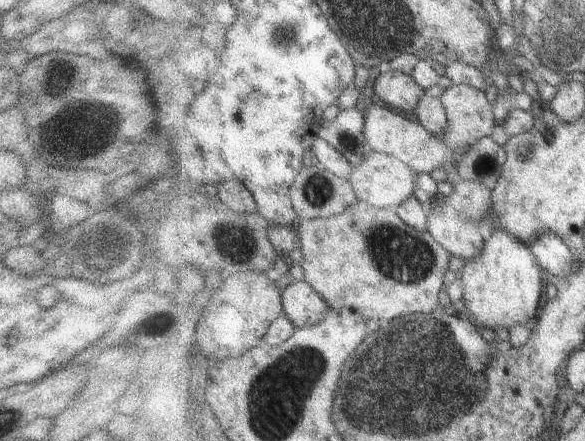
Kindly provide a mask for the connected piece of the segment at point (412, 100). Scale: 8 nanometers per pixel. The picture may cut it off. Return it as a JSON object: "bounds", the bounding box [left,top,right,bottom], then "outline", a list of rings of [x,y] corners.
{"bounds":[376,68,425,113],"outline":[[[385,68],[376,82],[376,92],[389,106],[412,113],[419,108],[425,90],[415,81],[411,73]]]}

